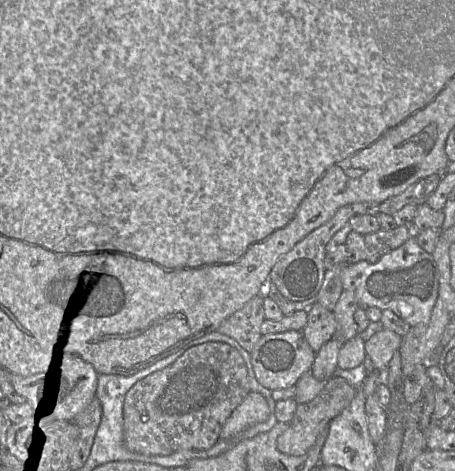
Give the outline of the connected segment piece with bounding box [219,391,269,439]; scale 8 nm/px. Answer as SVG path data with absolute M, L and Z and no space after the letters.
M250 391L226 420L219 439L232 439L247 428L266 421L268 417L269 405L265 397Z

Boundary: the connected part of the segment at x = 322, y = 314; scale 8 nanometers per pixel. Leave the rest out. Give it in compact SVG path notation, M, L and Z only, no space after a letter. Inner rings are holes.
M315 302L307 310L307 324L302 334L316 353L326 342L335 337L336 328L337 322L333 311Z

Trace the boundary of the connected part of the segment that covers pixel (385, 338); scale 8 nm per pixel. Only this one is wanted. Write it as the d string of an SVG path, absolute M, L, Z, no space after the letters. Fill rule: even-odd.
M384 328L365 341L365 352L372 360L376 370L386 369L396 350L399 350L402 337Z

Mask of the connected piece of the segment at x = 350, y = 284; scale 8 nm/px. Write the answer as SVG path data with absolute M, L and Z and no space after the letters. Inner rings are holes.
M415 238L382 255L375 263L360 261L345 264L343 288L354 293L361 307L391 310L411 327L429 322L438 297L439 271L432 255L424 251Z

